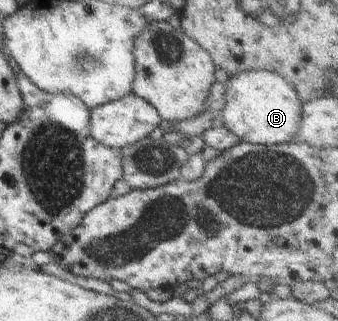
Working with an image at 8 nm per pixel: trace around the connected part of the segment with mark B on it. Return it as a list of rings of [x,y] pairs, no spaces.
[[[266,70],[242,71],[226,81],[226,103],[222,109],[224,127],[240,142],[272,146],[289,144],[300,127],[302,101],[294,87],[278,73]]]

